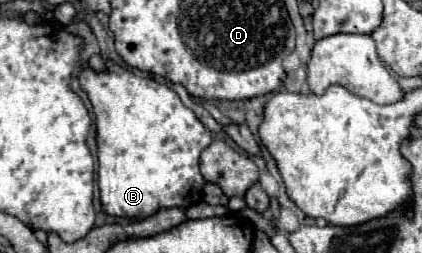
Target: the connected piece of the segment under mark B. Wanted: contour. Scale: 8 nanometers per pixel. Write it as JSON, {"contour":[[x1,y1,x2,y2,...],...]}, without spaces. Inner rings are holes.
{"contour":[[106,63,106,73,94,73,86,67,80,73,80,85,88,93,94,113,96,113,96,131,98,131,98,187,102,209,108,215,146,219,160,209,182,207,188,209,202,199,204,177,200,173,200,153,212,143,212,133,202,125,202,121,184,107,180,97,148,75,139,75,118,67,116,63]]}

